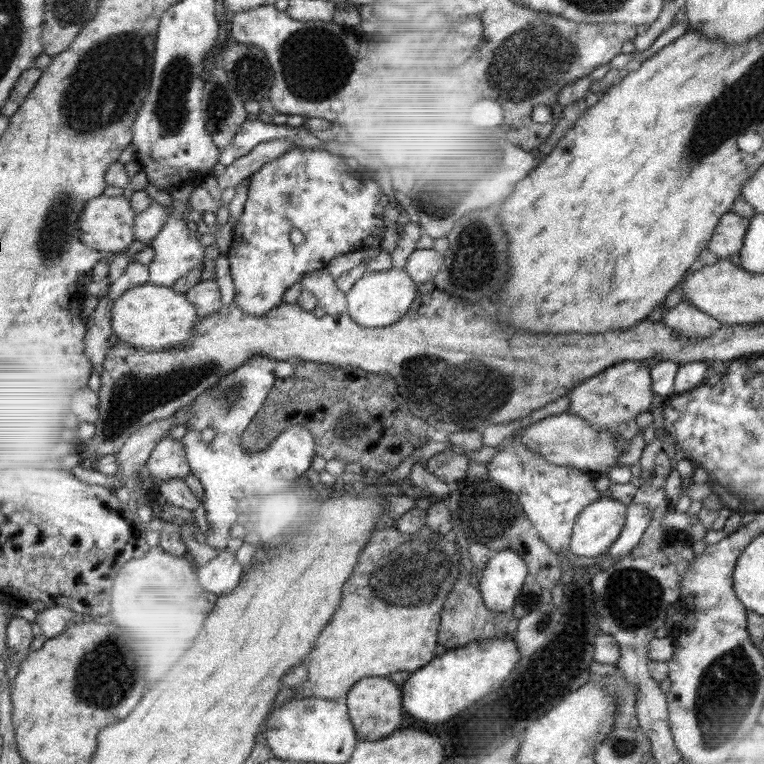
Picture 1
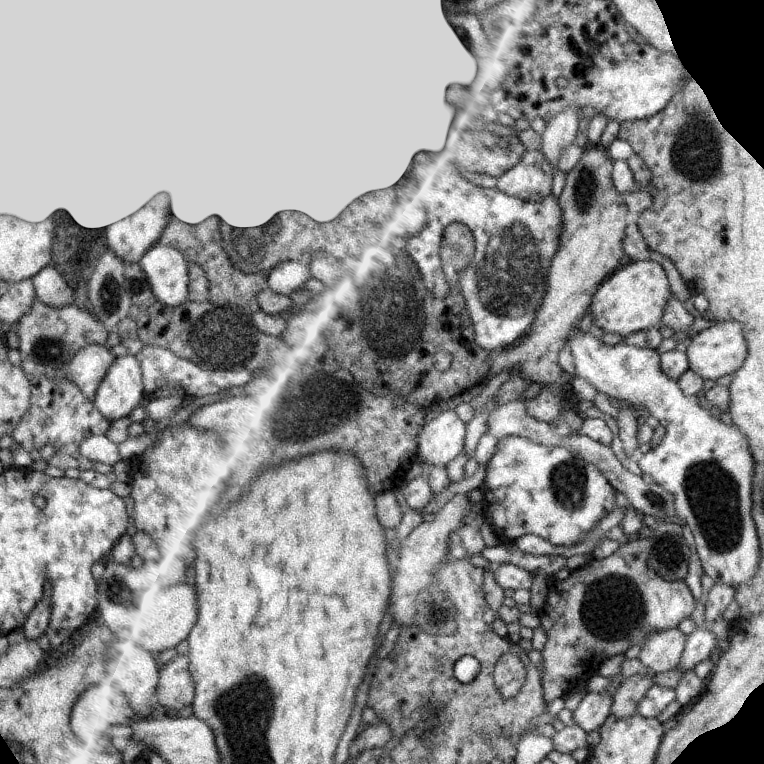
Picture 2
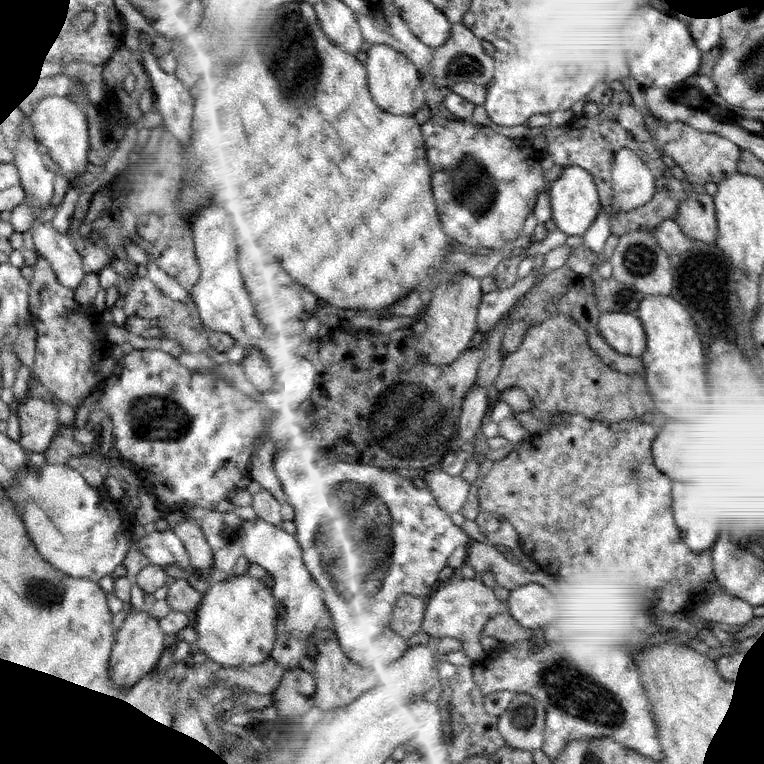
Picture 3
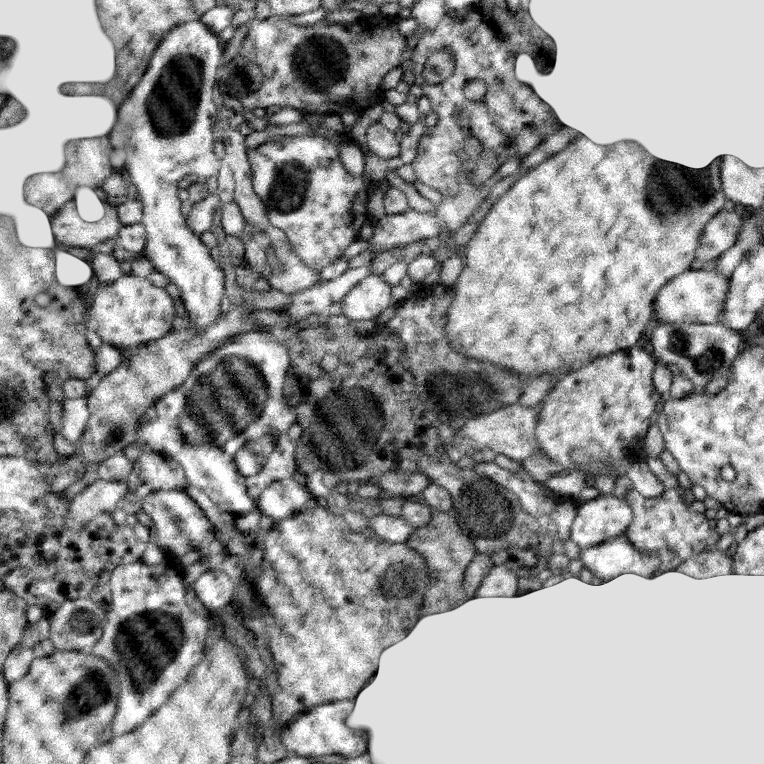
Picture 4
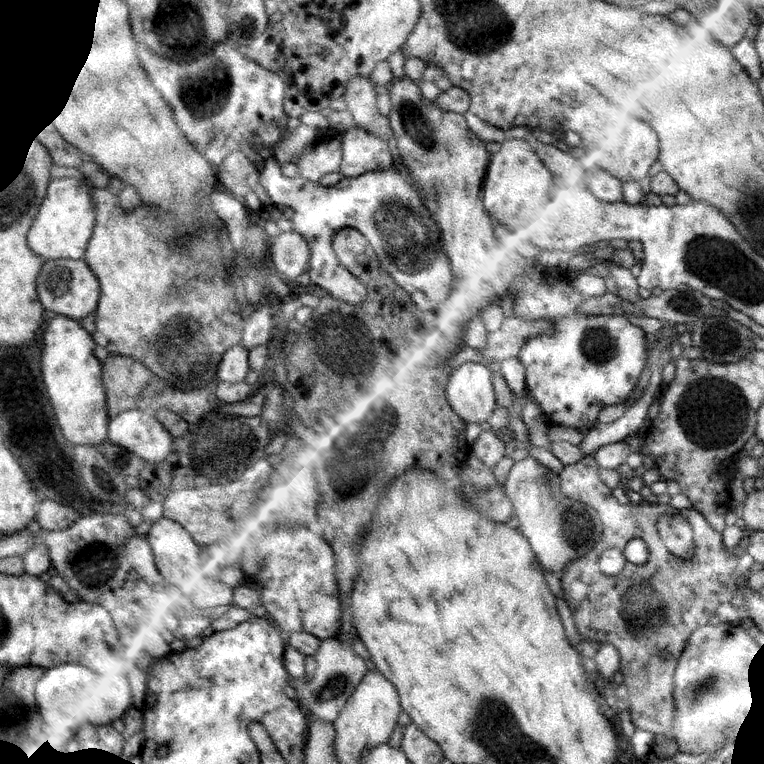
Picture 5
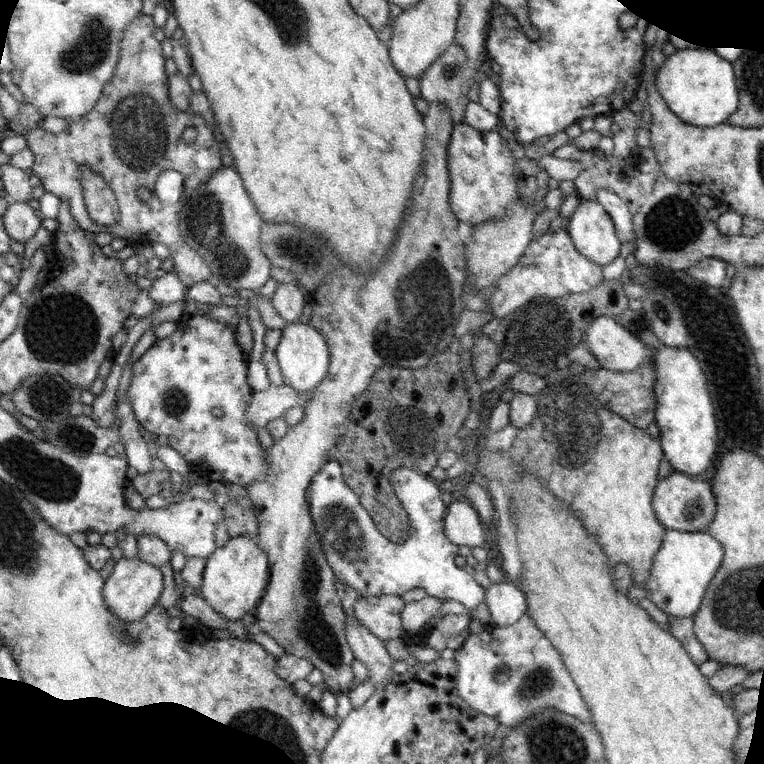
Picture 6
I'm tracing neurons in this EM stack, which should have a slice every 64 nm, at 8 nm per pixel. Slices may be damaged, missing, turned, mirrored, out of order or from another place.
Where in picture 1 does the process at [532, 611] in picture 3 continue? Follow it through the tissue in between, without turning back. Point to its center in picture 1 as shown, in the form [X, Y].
[224, 573]

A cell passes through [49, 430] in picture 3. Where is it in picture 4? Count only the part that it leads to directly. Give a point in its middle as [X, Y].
[320, 69]

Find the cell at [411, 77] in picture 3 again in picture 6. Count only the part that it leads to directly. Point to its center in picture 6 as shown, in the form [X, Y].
[422, 33]

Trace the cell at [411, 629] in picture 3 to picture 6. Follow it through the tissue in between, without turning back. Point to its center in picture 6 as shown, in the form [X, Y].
[383, 614]

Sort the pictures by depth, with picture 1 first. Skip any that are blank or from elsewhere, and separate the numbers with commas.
1, 6, 5, 2, 4, 3

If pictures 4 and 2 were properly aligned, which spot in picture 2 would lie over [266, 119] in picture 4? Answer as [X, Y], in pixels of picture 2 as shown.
[626, 533]

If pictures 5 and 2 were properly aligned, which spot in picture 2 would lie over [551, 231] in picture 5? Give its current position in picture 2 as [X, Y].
[603, 368]

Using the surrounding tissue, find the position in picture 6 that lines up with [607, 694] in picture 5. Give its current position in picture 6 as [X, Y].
[180, 52]

